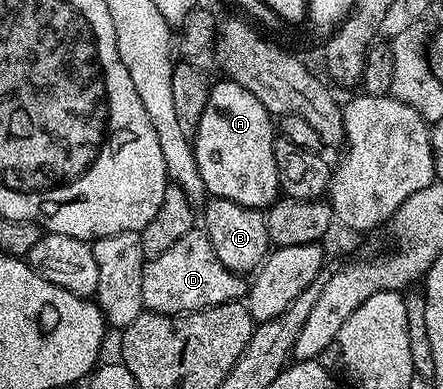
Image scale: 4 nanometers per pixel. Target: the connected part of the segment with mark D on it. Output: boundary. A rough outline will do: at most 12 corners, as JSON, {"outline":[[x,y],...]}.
{"outline":[[204,229],[143,269],[143,308],[188,315],[246,298]]}

